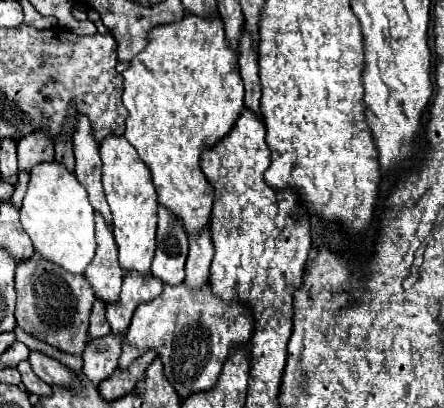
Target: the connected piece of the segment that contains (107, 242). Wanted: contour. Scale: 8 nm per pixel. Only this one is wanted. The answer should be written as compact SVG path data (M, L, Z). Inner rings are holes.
M95 213L95 235L97 235L97 251L89 267L85 269L85 277L95 289L95 295L105 303L117 301L123 281L123 269L117 261L117 243L113 237L113 227Z

